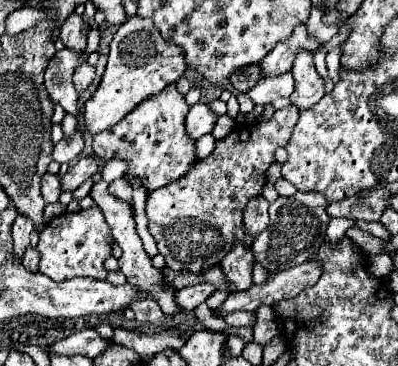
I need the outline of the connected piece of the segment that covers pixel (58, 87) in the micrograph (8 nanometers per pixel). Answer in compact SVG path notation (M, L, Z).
M61 49L53 55L53 59L49 61L47 71L45 71L45 87L49 91L51 101L61 105L67 113L71 113L75 117L79 117L81 111L77 105L79 95L71 83L71 77L73 77L73 69L81 57L83 55L75 55L75 51L71 49Z

